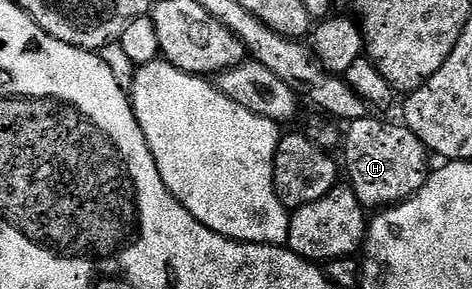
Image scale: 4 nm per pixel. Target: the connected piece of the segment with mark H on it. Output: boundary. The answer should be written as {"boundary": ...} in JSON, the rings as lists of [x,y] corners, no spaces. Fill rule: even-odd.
{"boundary":[[[368,115],[349,122],[347,129],[350,130],[344,133],[344,169],[350,172],[348,185],[362,206],[370,211],[389,209],[391,205],[401,205],[415,197],[426,186],[426,178],[432,172],[431,158],[423,141],[405,123],[398,122],[397,125],[394,121],[381,121],[378,117],[381,116]]]}

